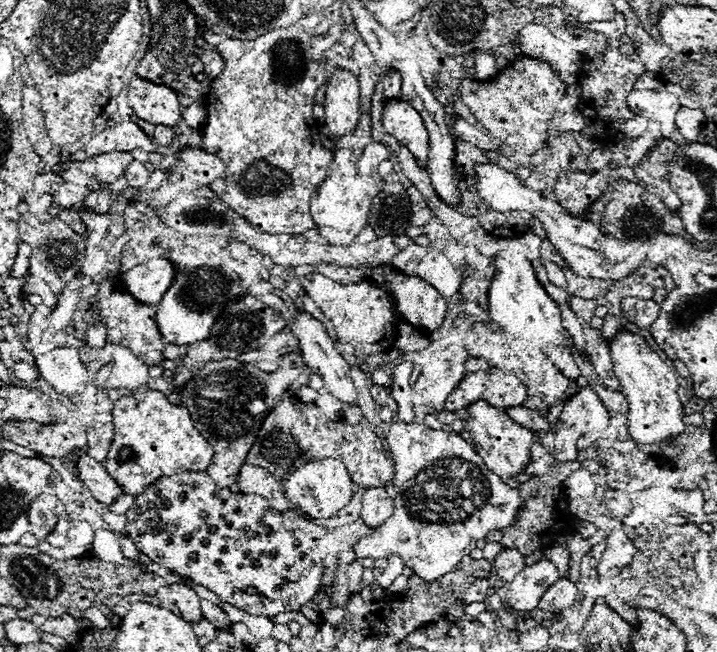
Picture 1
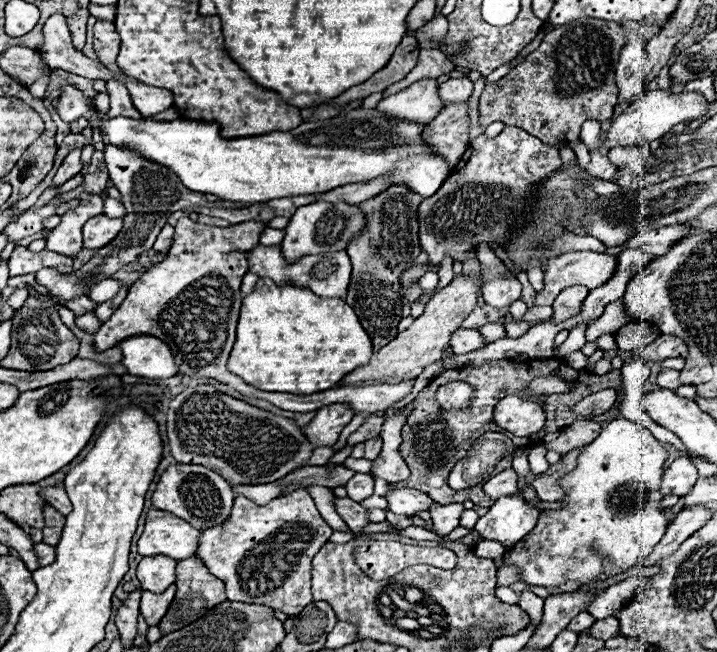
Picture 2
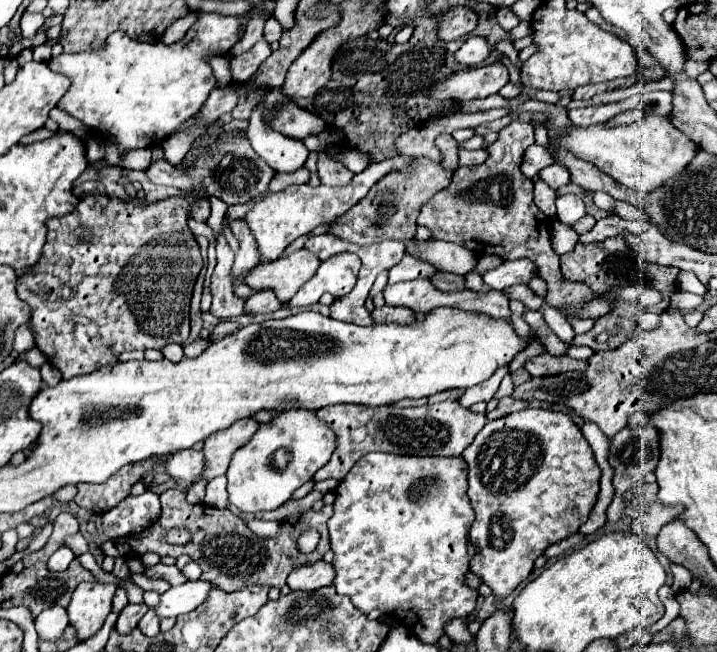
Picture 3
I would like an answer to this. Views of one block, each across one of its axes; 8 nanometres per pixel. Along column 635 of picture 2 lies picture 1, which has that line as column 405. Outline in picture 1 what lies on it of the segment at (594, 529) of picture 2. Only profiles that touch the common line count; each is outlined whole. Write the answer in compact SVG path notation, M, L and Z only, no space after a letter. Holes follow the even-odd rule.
M392 422L386 440L394 464L392 486L398 492L394 496L394 514L386 520L386 524L382 524L380 530L362 536L362 540L356 544L358 558L376 560L386 556L400 556L404 566L410 568L414 576L426 582L434 582L452 572L460 564L460 560L476 548L478 540L484 540L496 530L502 532L514 526L518 512L524 506L520 492L502 482L494 472L490 472L474 446L468 444L464 438L454 432L434 430L422 422ZM464 502L472 502L476 512L466 514Z

